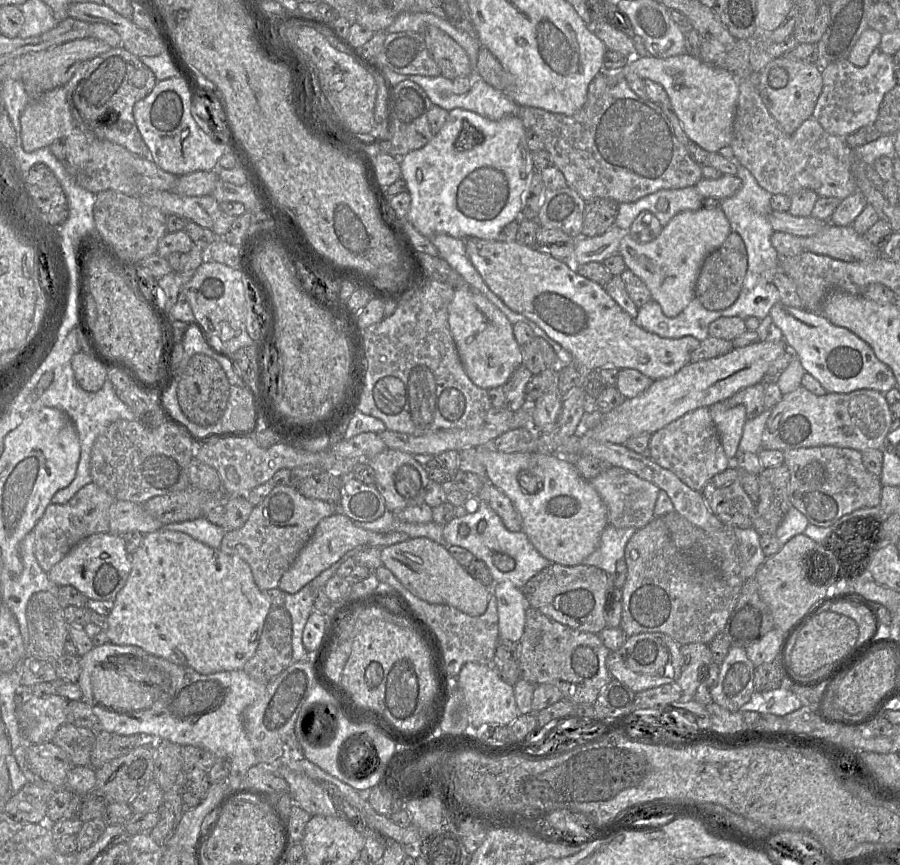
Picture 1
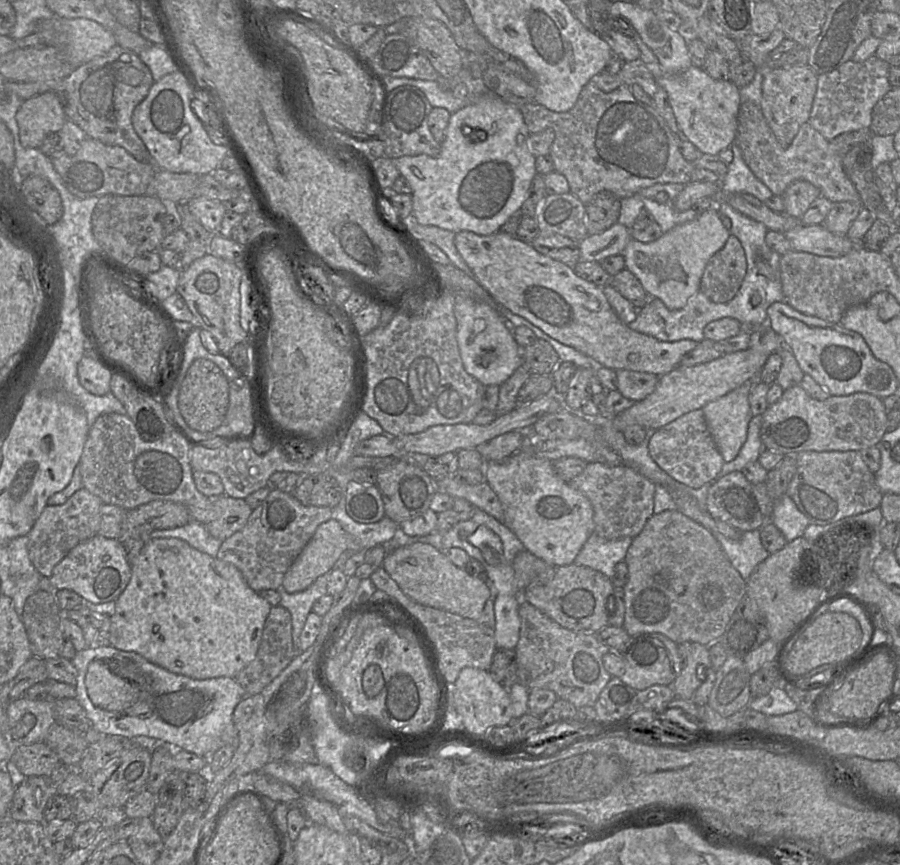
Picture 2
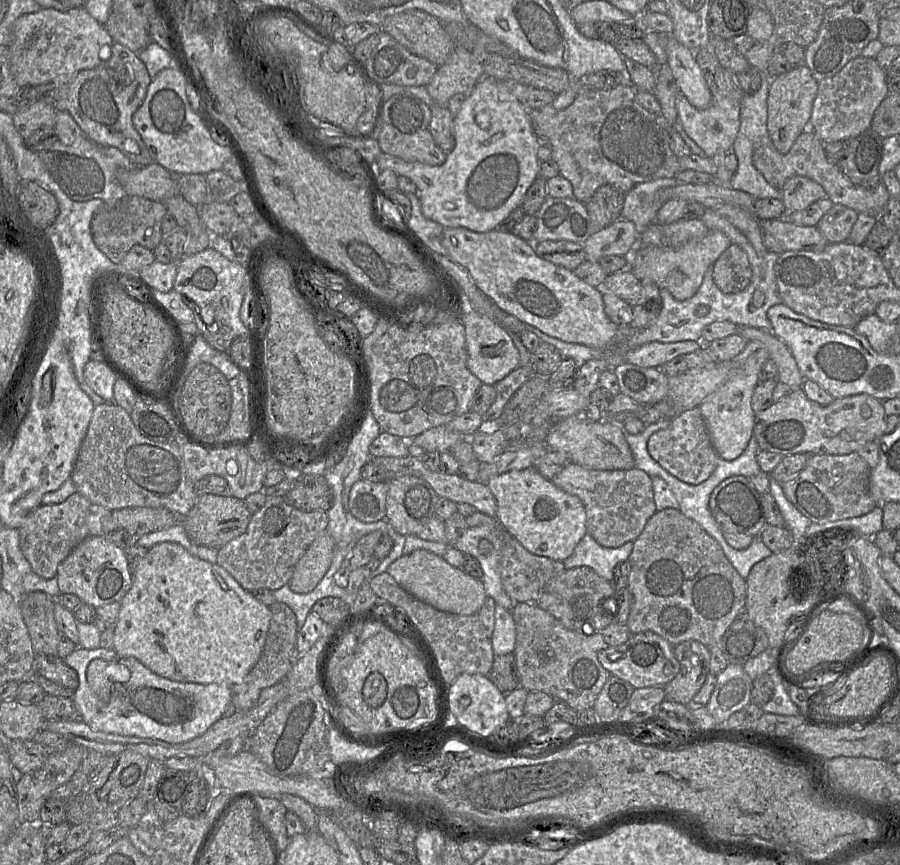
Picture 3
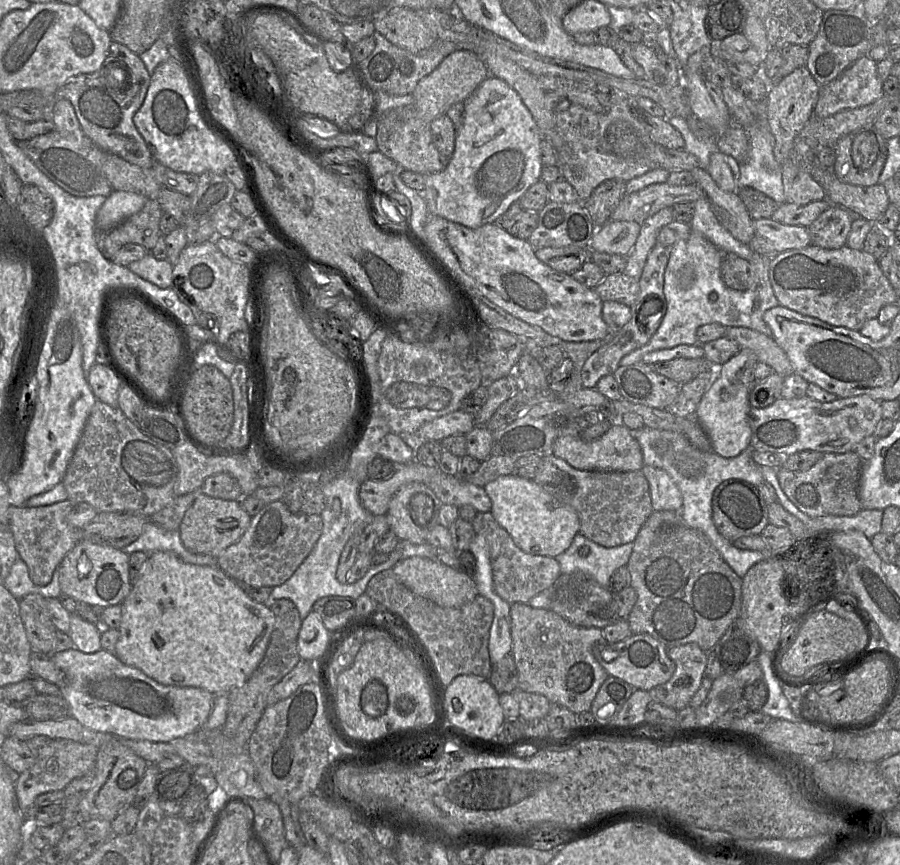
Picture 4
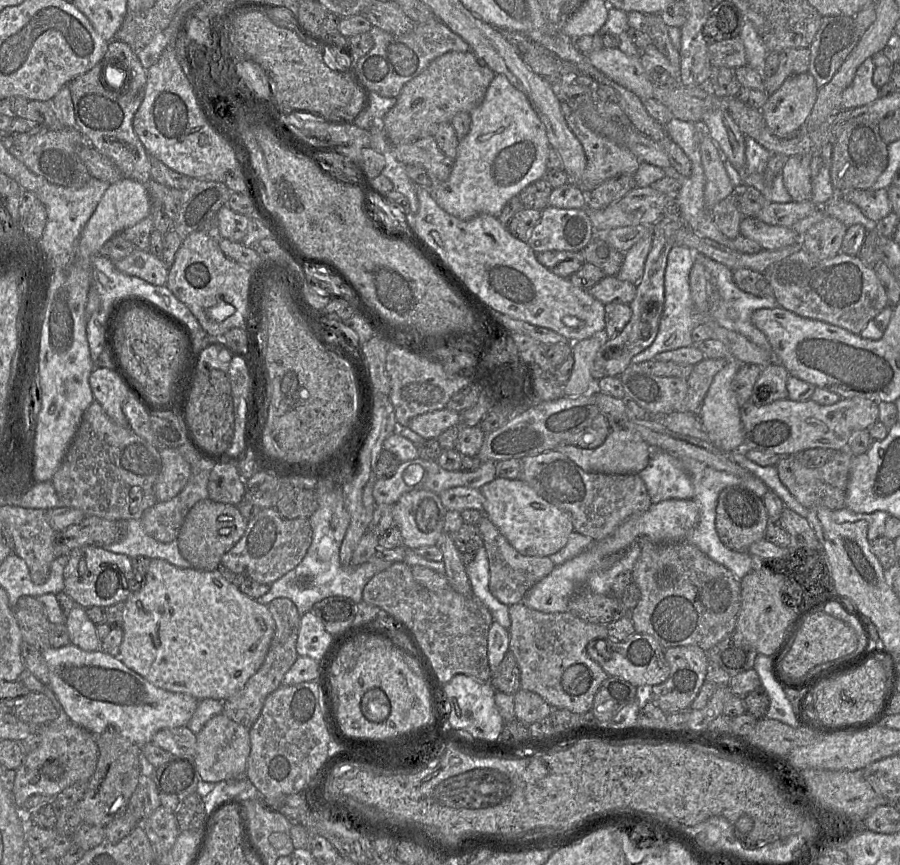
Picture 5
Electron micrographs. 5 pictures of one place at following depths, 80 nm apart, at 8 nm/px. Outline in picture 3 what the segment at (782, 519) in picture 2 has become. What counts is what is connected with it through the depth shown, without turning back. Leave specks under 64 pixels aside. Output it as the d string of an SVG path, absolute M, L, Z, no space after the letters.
M769 475L770 491L784 519L784 527L788 529L794 539L794 544L806 535L807 527L812 523L786 498L784 491L774 478Z

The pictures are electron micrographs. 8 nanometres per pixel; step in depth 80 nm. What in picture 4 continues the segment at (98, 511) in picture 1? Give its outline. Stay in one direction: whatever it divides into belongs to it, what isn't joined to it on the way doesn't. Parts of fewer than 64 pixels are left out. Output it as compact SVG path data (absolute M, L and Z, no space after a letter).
M64 500L46 506L12 506L8 508L10 530L15 547L26 563L33 583L44 586L51 582L53 573L65 555L82 540L82 528L76 528L66 521L66 516L76 502Z

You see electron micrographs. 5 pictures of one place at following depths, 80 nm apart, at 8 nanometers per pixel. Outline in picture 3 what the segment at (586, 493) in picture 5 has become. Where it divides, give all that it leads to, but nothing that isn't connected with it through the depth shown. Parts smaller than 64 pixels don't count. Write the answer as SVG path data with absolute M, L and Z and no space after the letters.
M569 463L551 479L561 490L577 496L586 512L586 531L599 545L618 548L626 542L634 542L647 521L657 511L653 496L652 478L644 471L590 470Z

